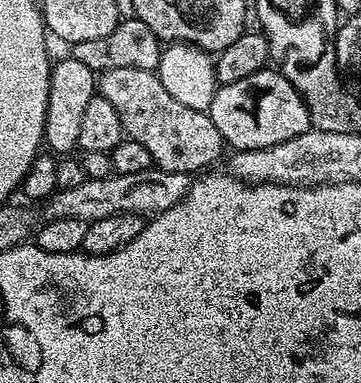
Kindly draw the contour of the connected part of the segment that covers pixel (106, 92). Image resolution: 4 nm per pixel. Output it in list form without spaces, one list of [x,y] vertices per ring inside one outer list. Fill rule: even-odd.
[[[133,68],[106,70],[98,76],[98,95],[114,105],[118,118],[122,118],[125,137],[142,142],[142,146],[150,150],[150,158],[159,171],[196,174],[212,166],[207,164],[214,163],[220,151],[225,151],[224,139],[218,134],[218,126],[214,126],[211,116],[178,102],[156,72]]]

